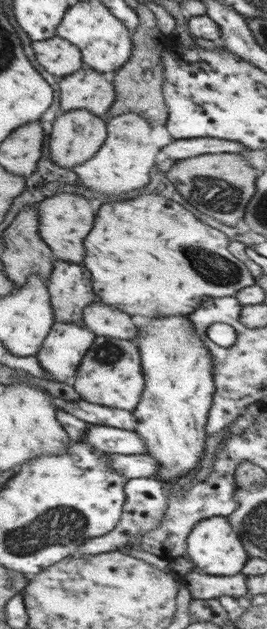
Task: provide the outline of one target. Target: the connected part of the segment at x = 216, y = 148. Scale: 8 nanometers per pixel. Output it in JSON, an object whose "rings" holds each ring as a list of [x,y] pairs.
{"rings":[[[219,138],[174,139],[162,149],[171,160],[185,160],[191,156],[203,154],[238,153],[246,147],[241,142],[221,140]]]}

